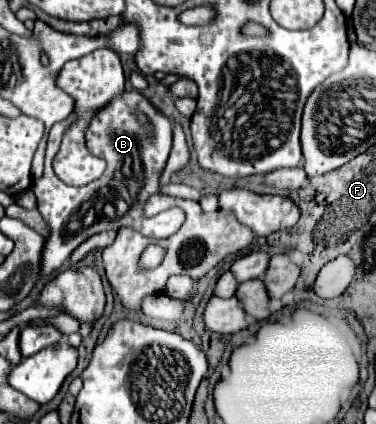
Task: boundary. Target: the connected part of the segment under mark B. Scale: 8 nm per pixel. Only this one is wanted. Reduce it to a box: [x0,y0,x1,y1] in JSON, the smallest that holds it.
[31,90,173,280]

